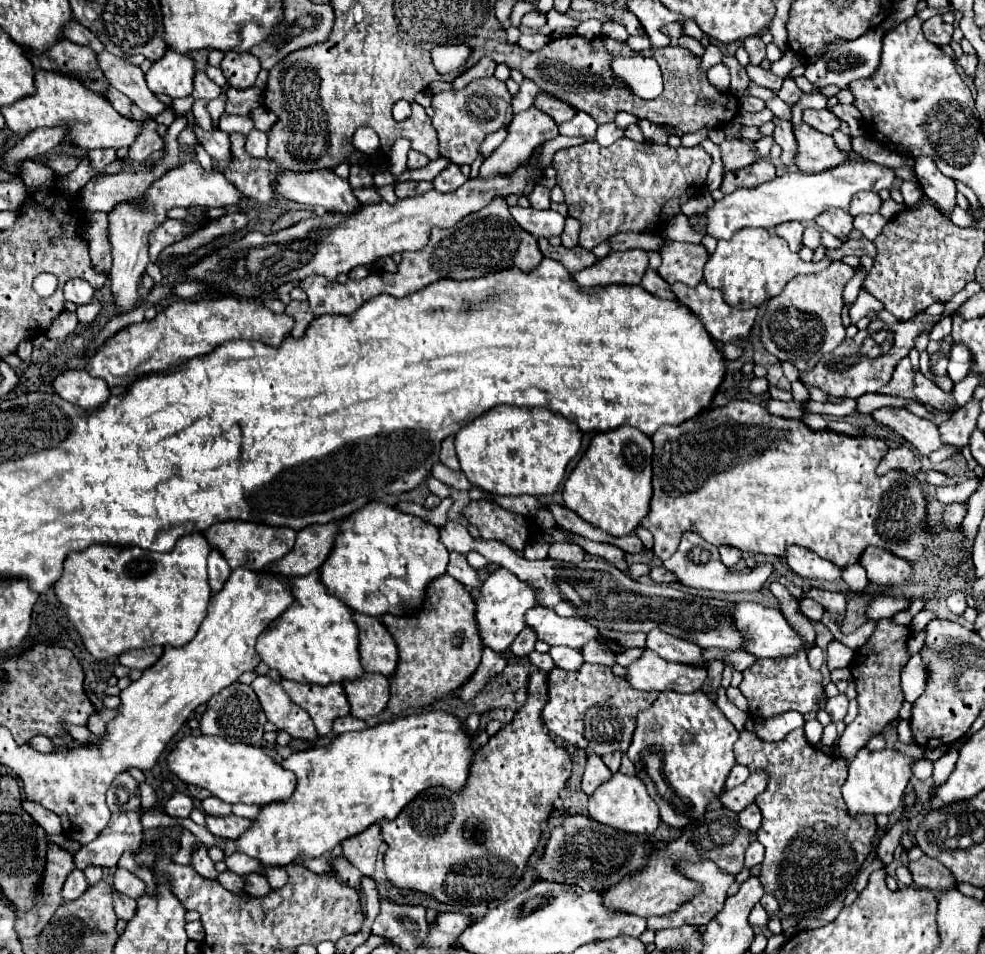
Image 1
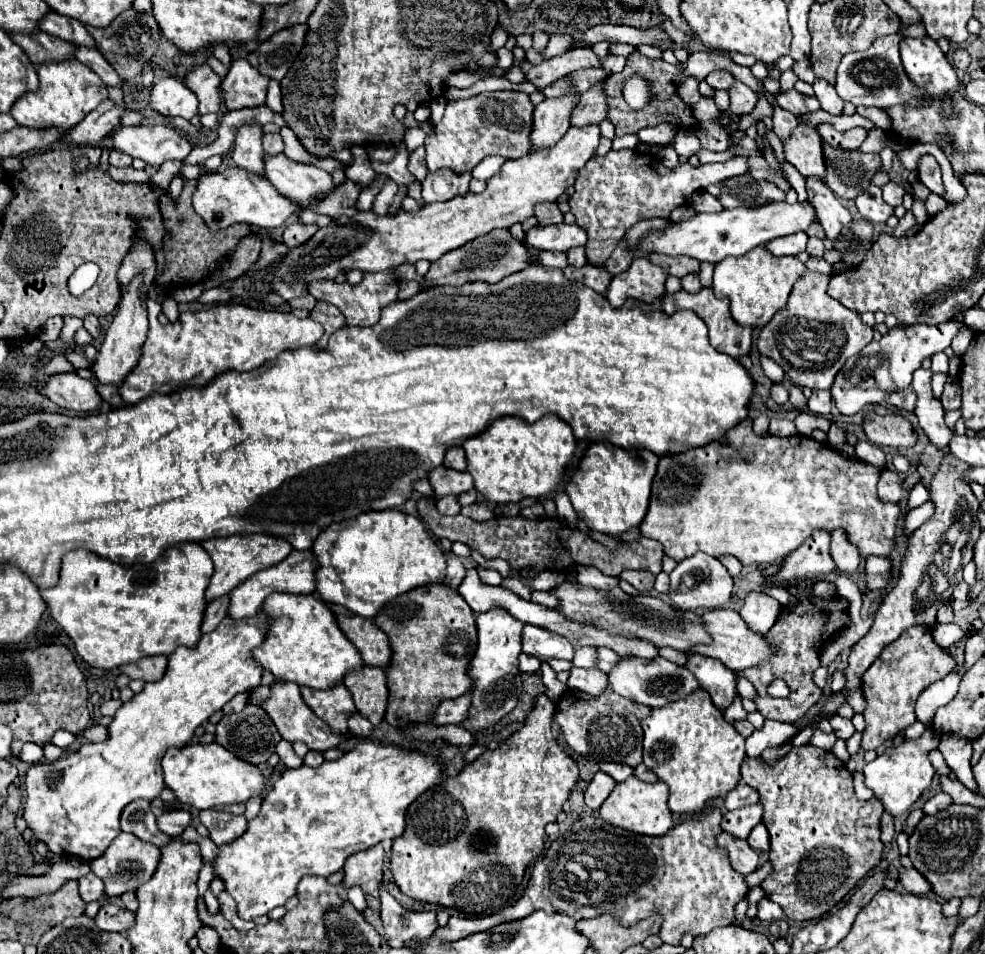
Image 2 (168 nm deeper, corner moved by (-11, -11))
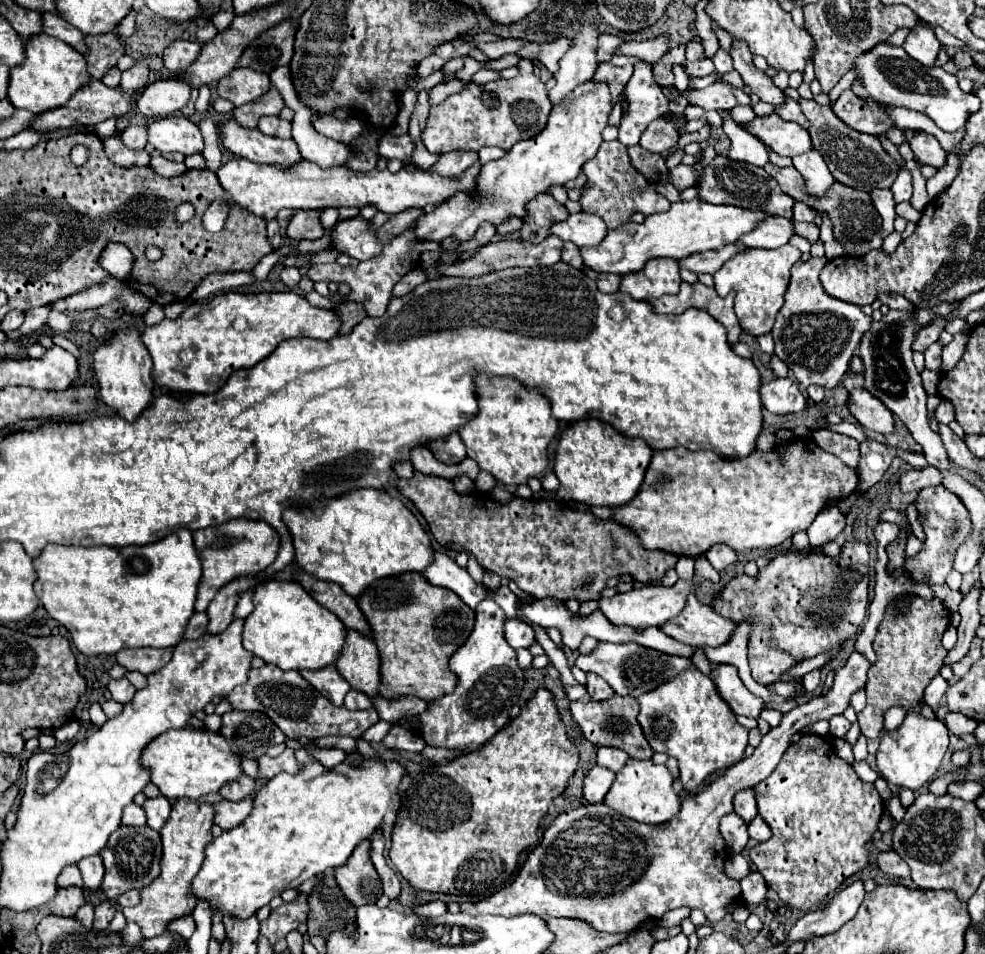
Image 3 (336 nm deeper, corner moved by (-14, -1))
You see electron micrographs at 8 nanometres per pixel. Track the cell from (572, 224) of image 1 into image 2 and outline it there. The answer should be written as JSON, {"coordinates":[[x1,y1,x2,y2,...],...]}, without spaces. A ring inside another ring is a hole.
{"coordinates":[[582,246,568,250,566,256,568,256,568,264,572,264,572,266,576,266,576,268,580,268,580,266,586,264,586,254,584,254,584,248,582,248]]}

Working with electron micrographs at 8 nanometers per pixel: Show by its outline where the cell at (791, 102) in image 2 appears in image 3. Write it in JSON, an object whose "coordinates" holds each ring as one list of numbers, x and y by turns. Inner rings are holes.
{"coordinates":[[803,98,799,100,799,104,801,104,805,116,813,114,813,116,809,116,809,124,811,124,809,134,813,140,813,148,823,156,823,160,829,166,829,172,833,174,833,178,837,182,847,184,851,188,865,190,865,192,871,192,873,188,891,188,901,166,883,150,883,146,879,144,879,140,875,136,857,132,857,130,849,128,847,124,843,124,835,116,831,106,819,106,815,100,803,100]]}

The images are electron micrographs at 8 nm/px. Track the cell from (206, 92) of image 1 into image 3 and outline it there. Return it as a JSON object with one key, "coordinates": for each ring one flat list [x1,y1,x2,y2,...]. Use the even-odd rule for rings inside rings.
{"coordinates":[[175,40,163,50,163,64,169,72,183,72,191,60,195,60,195,54,199,54,201,44,189,42,189,40]]}

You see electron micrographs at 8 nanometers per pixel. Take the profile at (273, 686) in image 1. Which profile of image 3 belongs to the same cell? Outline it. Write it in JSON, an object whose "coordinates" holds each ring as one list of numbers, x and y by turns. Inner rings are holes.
{"coordinates":[[265,664,263,668,251,670,245,684,237,686,233,692,225,696,229,700,233,710,243,712,263,712,267,714,287,738,299,740,303,736,307,738,323,738,323,736,353,736,359,738,369,726,379,722,379,714,375,708,367,710,347,710,345,706,335,706,329,698,321,696,299,672,283,672,281,668,275,668,273,664],[357,724,355,730,347,732,349,726]]}

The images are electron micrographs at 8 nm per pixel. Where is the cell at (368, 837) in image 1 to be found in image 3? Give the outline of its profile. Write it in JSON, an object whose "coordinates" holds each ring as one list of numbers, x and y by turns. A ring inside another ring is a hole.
{"coordinates":[[363,840,353,850,353,854,343,866,335,868,335,880,341,892,345,894,345,898,355,908,377,902,377,898,383,894,383,888,381,888,379,874,371,864,371,858,367,852,367,840]]}

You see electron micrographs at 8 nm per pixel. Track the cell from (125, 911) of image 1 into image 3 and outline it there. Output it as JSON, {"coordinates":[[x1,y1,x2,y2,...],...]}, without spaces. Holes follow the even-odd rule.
{"coordinates":[[109,900,101,902,101,904,95,908,95,920,93,920,93,928,95,928,97,932,105,930,105,928,109,926,109,922,113,920,115,910,117,910,117,908,115,908,115,904,113,904,113,902,109,902]]}

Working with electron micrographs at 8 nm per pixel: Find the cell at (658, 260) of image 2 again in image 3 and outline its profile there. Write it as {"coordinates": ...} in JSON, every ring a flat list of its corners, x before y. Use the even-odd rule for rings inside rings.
{"coordinates":[[729,244,725,248,719,248,719,250,711,250,711,252,699,252,695,256,689,256,687,260,679,260,681,268,689,268,693,270,695,274,701,274,701,272,717,272,727,260,731,260,737,252,741,252,741,248,737,244]]}

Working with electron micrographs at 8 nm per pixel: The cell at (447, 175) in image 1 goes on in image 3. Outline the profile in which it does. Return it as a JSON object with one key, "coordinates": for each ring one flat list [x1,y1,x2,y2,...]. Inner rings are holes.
{"coordinates":[[445,152,431,168,441,176,461,176,471,164,477,162,477,152]]}

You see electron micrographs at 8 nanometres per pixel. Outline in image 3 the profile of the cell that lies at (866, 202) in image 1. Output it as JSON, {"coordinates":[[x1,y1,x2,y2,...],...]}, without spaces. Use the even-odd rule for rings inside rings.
{"coordinates":[[871,190,871,198,873,204,877,208,877,212,883,218,883,228,881,228,881,238,887,238,895,228,893,228,893,220,895,220,895,200,893,194,889,190]]}

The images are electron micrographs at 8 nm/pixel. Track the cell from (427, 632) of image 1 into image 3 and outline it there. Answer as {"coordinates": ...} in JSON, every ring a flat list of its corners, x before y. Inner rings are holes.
{"coordinates":[[405,572,369,584,357,604,379,648,381,696,417,696,429,702,453,692,455,674,449,672,447,658,465,644,475,622,475,612,455,592,429,584,419,572]]}

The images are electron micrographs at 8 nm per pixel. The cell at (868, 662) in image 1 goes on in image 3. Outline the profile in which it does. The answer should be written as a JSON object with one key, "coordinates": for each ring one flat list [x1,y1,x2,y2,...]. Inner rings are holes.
{"coordinates":[[911,596,905,612,897,612,895,604,897,598,887,604,885,618,881,620,873,640,877,664,869,670,869,680,865,686,867,706,857,714,861,734,867,738,879,738,883,734,883,714,891,706,911,710,921,702,927,684,939,674,943,656,947,656,947,650,941,646,941,636,951,622,951,612,947,606,937,596,933,596,933,600]]}

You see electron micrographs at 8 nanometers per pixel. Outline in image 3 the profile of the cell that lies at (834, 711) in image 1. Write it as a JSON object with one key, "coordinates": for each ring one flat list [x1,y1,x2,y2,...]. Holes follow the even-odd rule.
{"coordinates":[[835,716,835,718,829,720,829,734,833,738,843,738,849,728,851,728,851,724,847,722,845,716]]}

